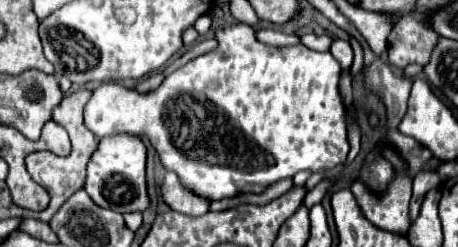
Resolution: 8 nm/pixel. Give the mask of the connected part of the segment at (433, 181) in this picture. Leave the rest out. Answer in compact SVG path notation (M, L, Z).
M419 172L419 174L415 176L415 180L413 180L413 198L411 198L411 206L409 206L411 222L417 220L417 216L419 216L419 212L421 212L421 204L423 204L425 194L427 194L431 188L435 188L435 186L439 186L439 178L437 178L435 172Z

